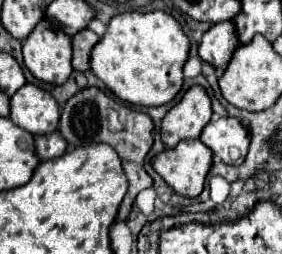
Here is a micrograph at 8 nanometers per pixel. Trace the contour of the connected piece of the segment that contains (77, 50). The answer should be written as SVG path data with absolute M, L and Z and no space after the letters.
M82 29L80 33L72 37L72 69L74 71L88 71L90 51L98 43L98 39L100 37L88 29Z

